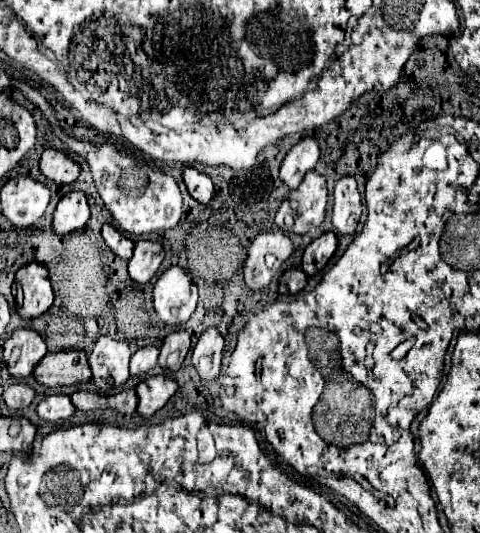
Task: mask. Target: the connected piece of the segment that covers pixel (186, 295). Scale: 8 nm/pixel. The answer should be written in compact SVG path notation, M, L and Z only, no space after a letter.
M171 266L159 276L153 288L153 300L159 320L177 326L187 322L195 312L197 286L183 268Z

